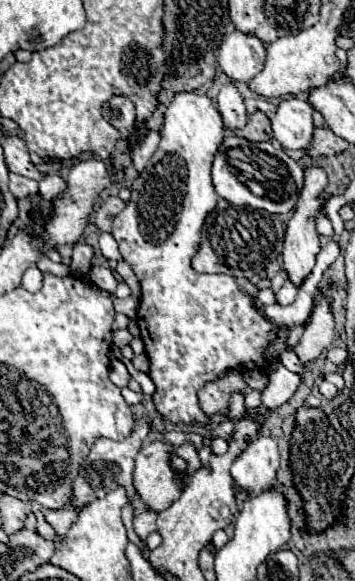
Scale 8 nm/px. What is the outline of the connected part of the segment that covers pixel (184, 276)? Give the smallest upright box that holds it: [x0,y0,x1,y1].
[112,91,274,423]

